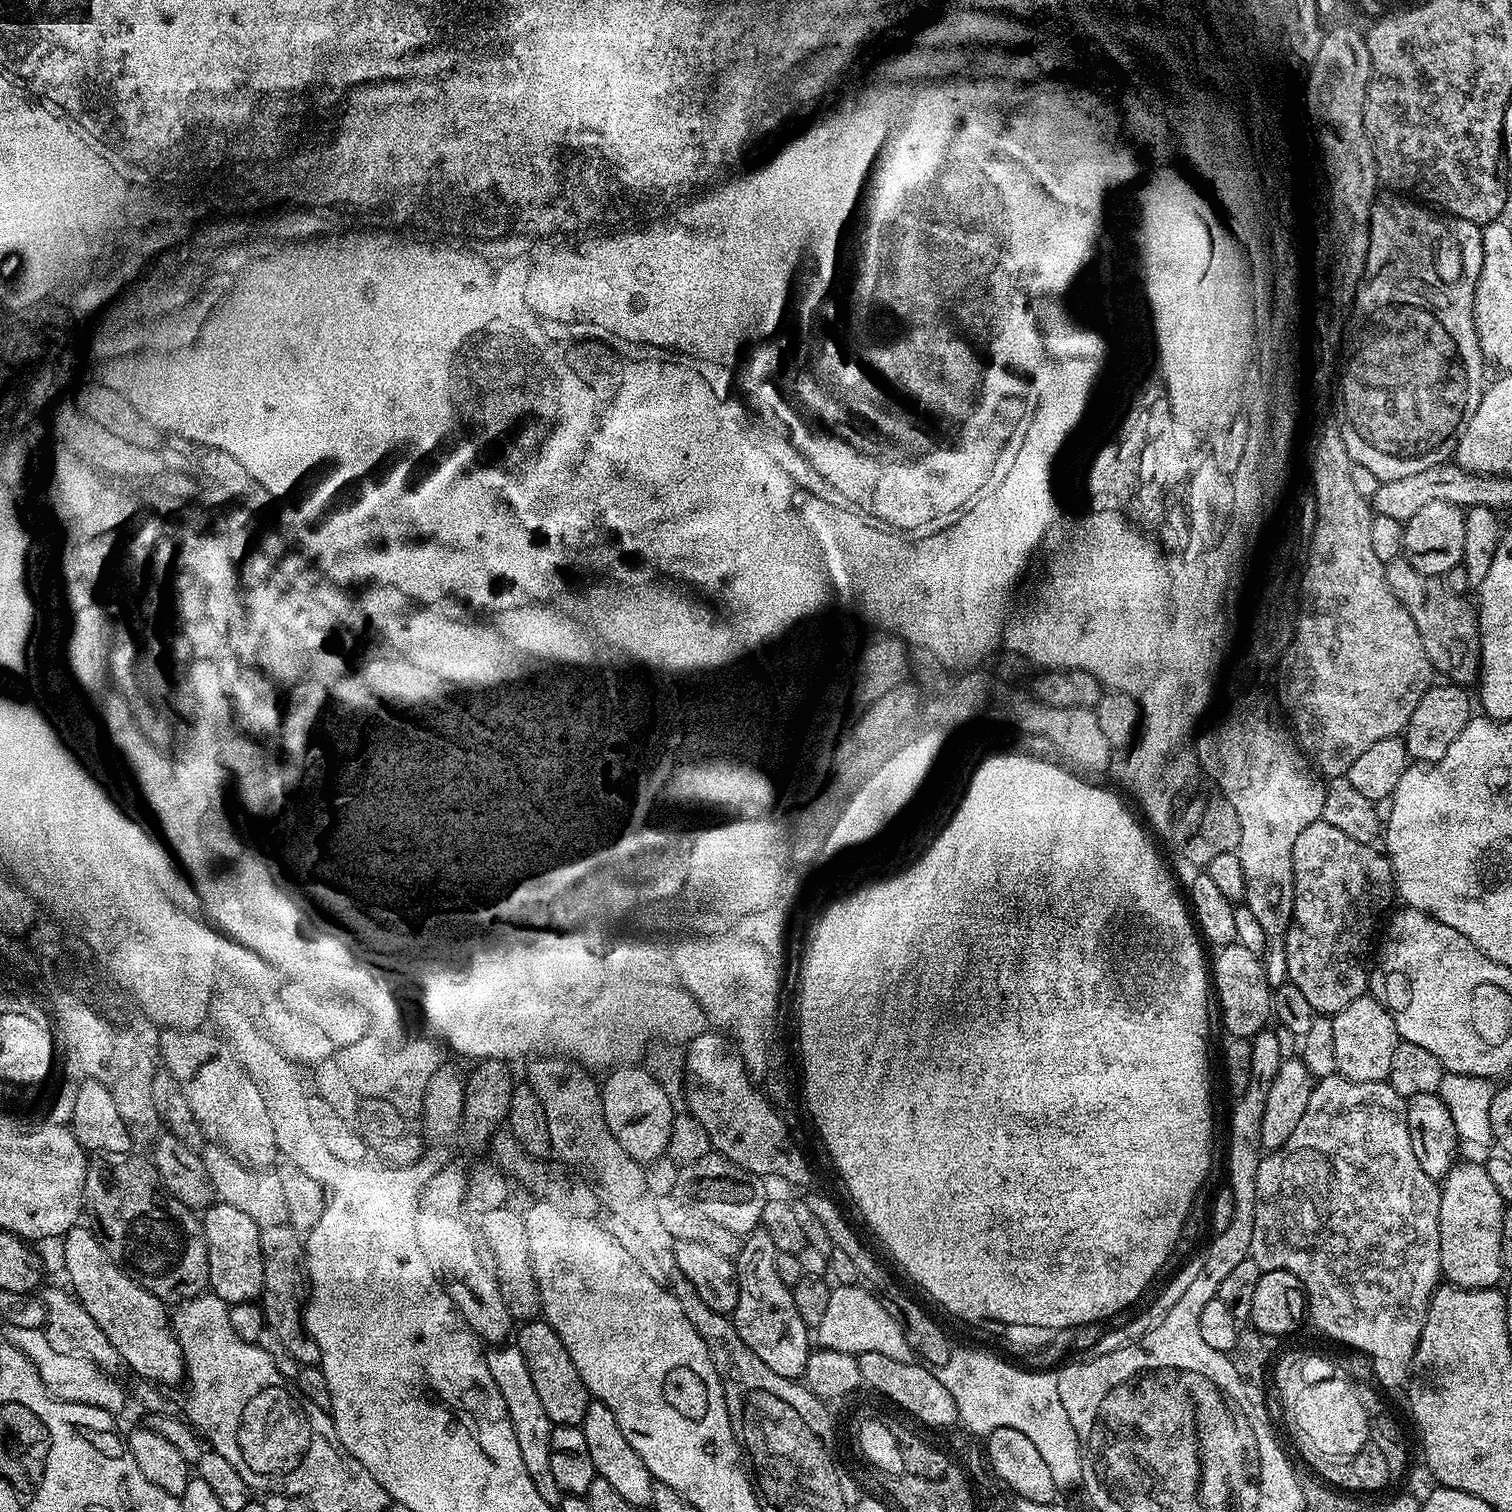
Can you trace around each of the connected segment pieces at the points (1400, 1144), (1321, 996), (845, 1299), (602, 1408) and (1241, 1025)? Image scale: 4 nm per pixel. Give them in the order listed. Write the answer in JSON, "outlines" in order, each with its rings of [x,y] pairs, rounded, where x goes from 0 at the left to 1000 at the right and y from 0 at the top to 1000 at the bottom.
{"outlines":[[[[886,710],[883,712],[876,712],[868,719],[865,729],[864,737],[861,737],[861,742],[858,742],[858,747],[856,747],[856,750],[853,750],[853,755],[851,755],[849,759],[845,762],[839,762],[834,767],[832,771],[832,790],[831,790],[831,805],[829,806],[829,821],[828,822],[828,829],[827,833],[832,835],[834,841],[839,841],[840,840],[851,840],[853,843],[856,843],[860,846],[862,851],[862,856],[864,858],[864,868],[866,871],[867,875],[870,876],[870,878],[873,881],[876,881],[881,886],[884,886],[886,889],[892,889],[894,892],[897,892],[899,894],[905,894],[905,897],[907,899],[907,907],[910,909],[909,915],[913,919],[923,918],[929,915],[932,912],[933,905],[934,903],[934,897],[937,894],[937,889],[939,886],[939,878],[943,874],[944,871],[944,861],[947,858],[948,854],[950,854],[954,847],[952,841],[952,786],[953,784],[950,781],[946,779],[946,776],[943,776],[943,774],[940,774],[940,771],[938,770],[938,765],[935,763],[935,758],[933,753],[933,745],[931,744],[931,728],[925,724],[925,721],[922,721],[922,718],[919,717],[917,714],[909,714],[909,716],[896,716]]],[[[875,544],[868,545],[860,554],[856,613],[853,616],[857,622],[852,630],[851,646],[876,673],[890,668],[893,663],[905,655],[905,634],[910,624],[910,616],[913,616],[917,604],[921,600],[921,595],[925,593],[921,569],[911,562],[896,557],[885,546]]],[[[571,851],[565,852],[550,853],[548,863],[546,864],[546,872],[538,880],[538,884],[542,886],[542,891],[548,894],[558,894],[561,897],[570,897],[577,894],[585,896],[591,901],[604,901],[604,895],[597,877],[591,874],[587,864],[581,862]]],[[[396,927],[390,928],[386,941],[385,942],[388,948],[388,956],[390,956],[390,967],[393,967],[393,972],[396,978],[403,980],[406,985],[414,993],[422,996],[424,999],[428,998],[431,993],[432,978],[430,972],[422,964],[419,956],[414,954],[414,948],[411,948],[411,943],[409,943],[409,938],[403,935],[400,929]]],[[[819,623],[813,627],[806,628],[804,630],[804,636],[800,638],[800,643],[803,646],[803,656],[807,658],[807,667],[810,669],[810,677],[815,682],[814,685],[817,687],[827,687],[839,679],[839,674],[843,672],[843,653],[839,649],[839,643],[833,638],[834,633],[822,626]]]]}

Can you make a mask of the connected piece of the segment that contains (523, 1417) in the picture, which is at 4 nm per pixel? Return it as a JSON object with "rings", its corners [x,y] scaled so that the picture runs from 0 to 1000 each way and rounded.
{"rings":[[[325,890],[321,894],[321,903],[324,906],[324,911],[327,911],[327,917],[329,917],[329,922],[332,922],[332,927],[335,927],[335,935],[337,935],[340,951],[343,951],[343,960],[345,962],[345,968],[348,969],[348,975],[351,975],[353,980],[353,985],[356,985],[362,995],[370,995],[372,987],[369,980],[366,980],[366,975],[364,975],[364,951],[366,942],[361,933],[358,933],[348,898],[345,898],[341,890]]]}

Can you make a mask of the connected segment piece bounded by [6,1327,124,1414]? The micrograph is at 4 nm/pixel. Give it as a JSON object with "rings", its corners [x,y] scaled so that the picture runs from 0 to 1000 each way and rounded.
{"rings":[[[9,878],[4,881],[5,886],[13,894],[19,896],[28,911],[32,921],[38,926],[43,926],[47,929],[56,929],[65,930],[67,933],[75,935],[79,935],[82,931],[82,918],[72,908],[67,906],[63,902],[54,898],[46,898],[44,896],[38,896],[36,890],[30,885],[29,878]]]}

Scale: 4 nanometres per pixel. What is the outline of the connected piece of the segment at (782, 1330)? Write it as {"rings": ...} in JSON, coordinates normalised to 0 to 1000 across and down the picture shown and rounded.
{"rings":[[[501,813],[491,821],[491,830],[487,840],[489,858],[483,872],[487,876],[487,881],[491,888],[502,899],[507,901],[507,903],[512,906],[512,909],[521,913],[528,913],[532,909],[536,896],[536,879],[530,874],[528,864],[525,864],[524,853],[521,852],[515,843],[514,830],[508,815]]]}

